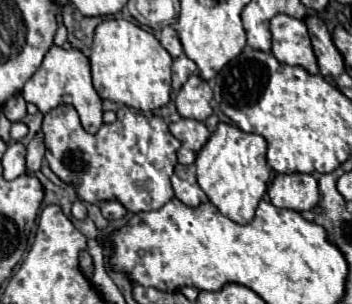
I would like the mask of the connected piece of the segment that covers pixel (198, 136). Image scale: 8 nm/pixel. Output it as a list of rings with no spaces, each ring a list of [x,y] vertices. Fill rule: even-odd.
[[[180,119],[176,123],[170,123],[170,133],[182,143],[182,147],[178,149],[178,163],[182,165],[192,165],[198,151],[210,137],[208,127],[196,119]]]

